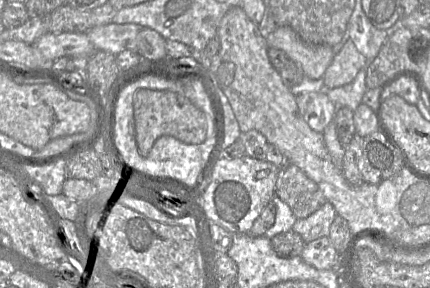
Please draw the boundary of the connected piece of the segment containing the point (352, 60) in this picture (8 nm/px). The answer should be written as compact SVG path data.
M349 39L339 53L334 56L323 76L325 88L332 89L351 83L365 64L365 56Z

